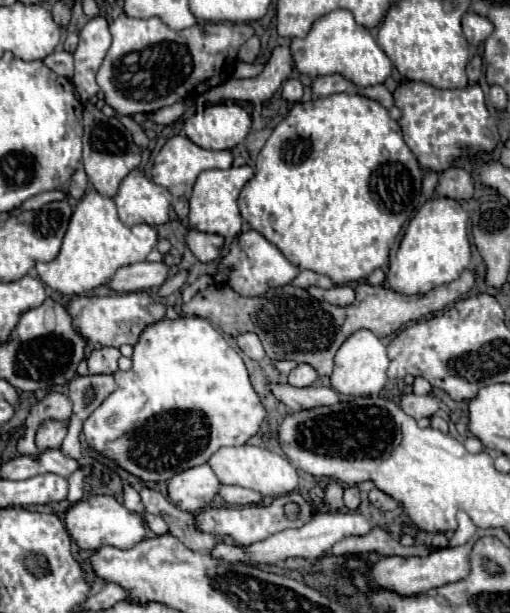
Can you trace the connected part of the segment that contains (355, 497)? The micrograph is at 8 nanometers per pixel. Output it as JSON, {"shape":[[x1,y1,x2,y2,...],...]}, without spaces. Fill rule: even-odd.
{"shape":[[357,485,357,487,347,487,345,489,345,505,347,505,347,509,349,511,355,511,359,505,361,505,361,499,359,499,359,493,365,489,365,491,369,491,373,485]]}

